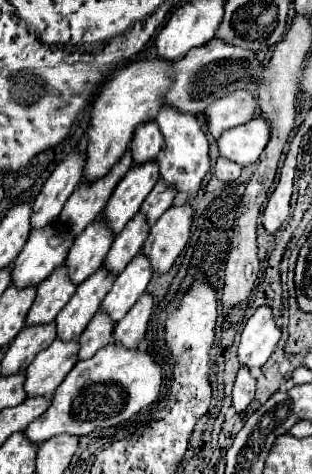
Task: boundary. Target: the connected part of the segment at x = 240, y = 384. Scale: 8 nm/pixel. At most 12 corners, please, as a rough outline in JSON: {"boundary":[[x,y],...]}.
{"boundary":[[241,367],[233,387],[233,407],[245,411],[255,395],[249,367]]}

